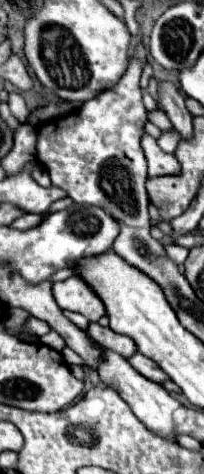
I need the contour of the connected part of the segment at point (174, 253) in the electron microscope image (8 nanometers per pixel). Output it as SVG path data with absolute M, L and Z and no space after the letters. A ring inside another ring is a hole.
M170 244L170 246L166 248L166 254L168 254L168 258L170 258L174 264L182 266L182 262L184 262L186 256L188 256L188 248L184 248L184 246L176 246L176 244Z

